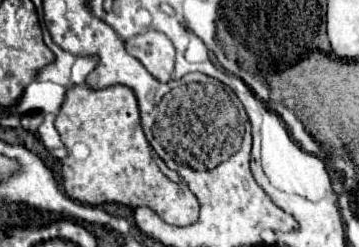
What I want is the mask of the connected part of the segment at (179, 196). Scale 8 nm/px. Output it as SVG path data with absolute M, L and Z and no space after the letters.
M72 86L56 118L56 130L68 148L68 156L62 160L62 184L72 200L92 206L106 202L132 208L148 206L174 226L188 226L198 220L198 198L186 184L168 180L154 162L152 148L140 126L136 96L128 86L104 90Z

